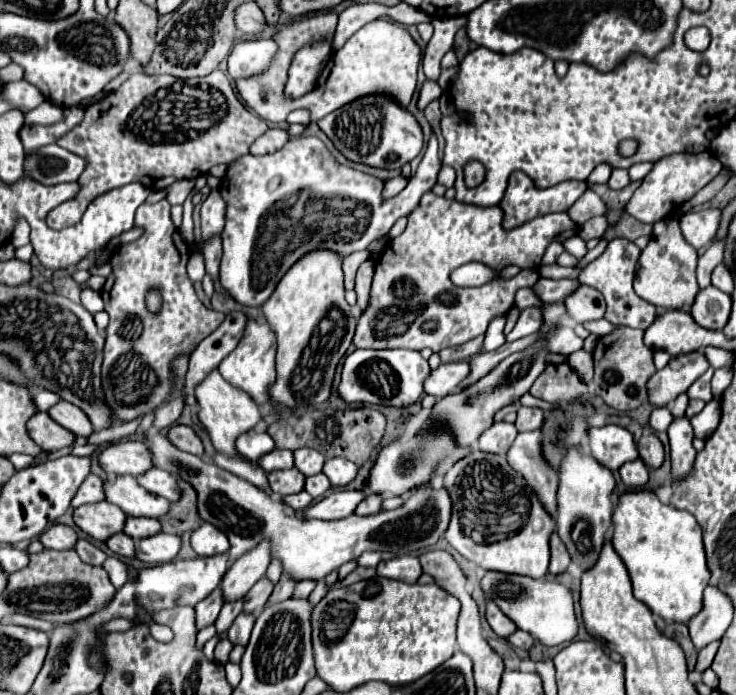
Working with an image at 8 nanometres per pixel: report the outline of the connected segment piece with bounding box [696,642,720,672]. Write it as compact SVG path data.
M712 642L710 646L706 646L706 648L700 650L698 662L696 662L696 672L704 672L706 668L710 668L710 664L712 664L712 660L714 660L714 654L716 654L718 646L720 646L720 642Z

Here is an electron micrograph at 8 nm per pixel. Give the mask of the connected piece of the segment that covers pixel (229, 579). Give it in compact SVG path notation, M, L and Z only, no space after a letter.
M262 540L258 546L254 546L254 550L242 554L228 568L220 584L224 592L224 600L234 602L246 596L246 592L266 574L268 564L270 564L270 540Z

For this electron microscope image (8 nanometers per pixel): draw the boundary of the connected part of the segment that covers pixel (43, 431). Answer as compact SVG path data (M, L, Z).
M36 412L34 418L26 424L30 438L46 452L64 450L74 444L74 434L56 424L46 412Z

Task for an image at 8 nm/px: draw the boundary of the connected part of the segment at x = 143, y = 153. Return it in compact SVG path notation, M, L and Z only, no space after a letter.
M214 70L210 76L190 80L180 80L174 76L148 76L144 72L132 74L126 82L122 82L118 90L90 104L86 108L82 122L56 142L72 154L86 158L86 170L78 178L80 192L74 198L56 206L46 216L46 224L50 228L74 226L80 222L82 214L94 198L130 182L140 182L150 190L164 190L166 186L182 178L196 180L198 176L206 174L212 166L230 164L234 158L248 154L250 144L256 138L260 138L266 130L268 124L252 112L248 112L244 104L236 98L232 84L222 70Z

